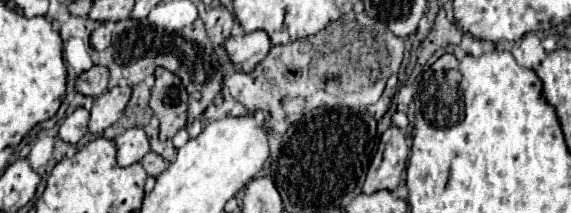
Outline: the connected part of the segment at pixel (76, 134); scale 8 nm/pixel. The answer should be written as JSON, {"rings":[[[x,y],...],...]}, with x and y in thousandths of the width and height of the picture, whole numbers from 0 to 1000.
{"rings":[[[135,507],[107,582],[107,610],[103,610],[107,657],[121,676],[135,676],[152,629],[152,582],[156,582],[156,526],[149,507]]]}

